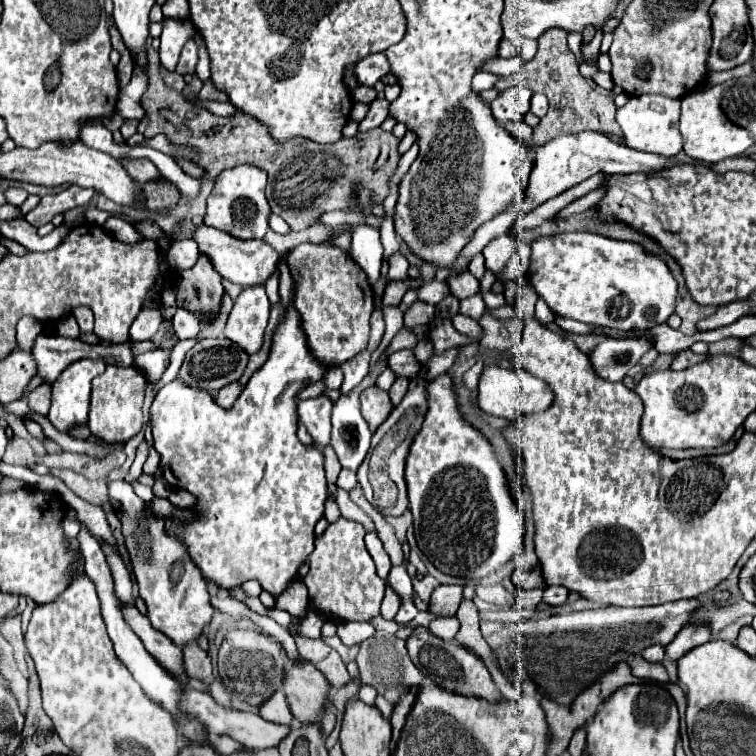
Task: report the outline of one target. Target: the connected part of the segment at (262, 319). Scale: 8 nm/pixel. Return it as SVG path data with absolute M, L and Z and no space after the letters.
M246 287L234 301L224 335L248 353L256 353L262 345L268 315L270 301L264 287Z

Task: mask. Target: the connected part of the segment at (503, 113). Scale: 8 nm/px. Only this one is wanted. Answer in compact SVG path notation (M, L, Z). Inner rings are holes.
M510 87L502 91L492 103L492 115L502 121L522 121L530 109L532 91L528 87Z

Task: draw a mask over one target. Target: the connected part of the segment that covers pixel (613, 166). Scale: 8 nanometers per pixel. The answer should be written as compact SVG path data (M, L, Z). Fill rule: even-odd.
M584 131L584 133L578 133L578 135L562 135L562 137L556 137L552 139L550 143L542 145L542 147L536 147L536 163L534 163L534 169L532 169L532 175L530 175L530 185L526 189L526 195L522 197L522 203L512 203L506 211L498 213L494 219L482 223L482 227L478 227L478 231L474 231L474 237L472 241L460 251L456 263L452 265L452 273L448 277L458 277L466 271L470 259L480 253L488 241L492 241L494 237L500 237L504 233L510 231L512 223L530 213L532 209L536 209L538 205L542 205L544 201L564 193L566 189L582 183L584 179L596 175L596 173L610 173L610 175L630 175L630 173L658 173L658 171L664 171L664 169L670 169L670 167L678 167L678 165L684 165L682 161L678 161L676 157L660 157L660 155L650 155L650 153L644 153L644 151L634 151L630 147L626 147L624 143L618 143L614 139L608 139L606 135L602 133L594 133L594 131Z

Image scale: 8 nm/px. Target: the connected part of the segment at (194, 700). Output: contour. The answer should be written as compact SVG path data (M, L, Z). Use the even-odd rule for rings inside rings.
M80 525L80 533L78 533L78 541L80 541L80 551L84 555L84 571L86 575L96 583L98 589L98 597L102 601L102 615L108 627L108 635L114 643L114 651L118 655L118 659L128 667L128 671L132 673L132 677L138 681L138 685L142 687L142 691L160 707L164 707L166 711L170 711L170 715L174 717L174 721L198 721L202 723L202 729L206 733L220 733L220 735L228 735L234 741L246 745L246 747L254 747L254 749L266 749L266 747L274 747L280 743L282 737L288 735L290 727L288 725L276 725L270 721L264 721L260 715L256 713L248 713L248 711L238 711L232 707L222 707L220 703L216 703L208 693L192 689L188 683L182 683L176 675L170 675L170 671L166 671L162 665L158 665L158 661L146 651L146 647L142 645L142 641L130 631L130 627L126 625L126 621L122 619L120 613L120 605L118 599L114 595L114 579L110 573L110 567L106 563L106 557L102 553L102 549L98 549L98 541L86 531L86 525Z

